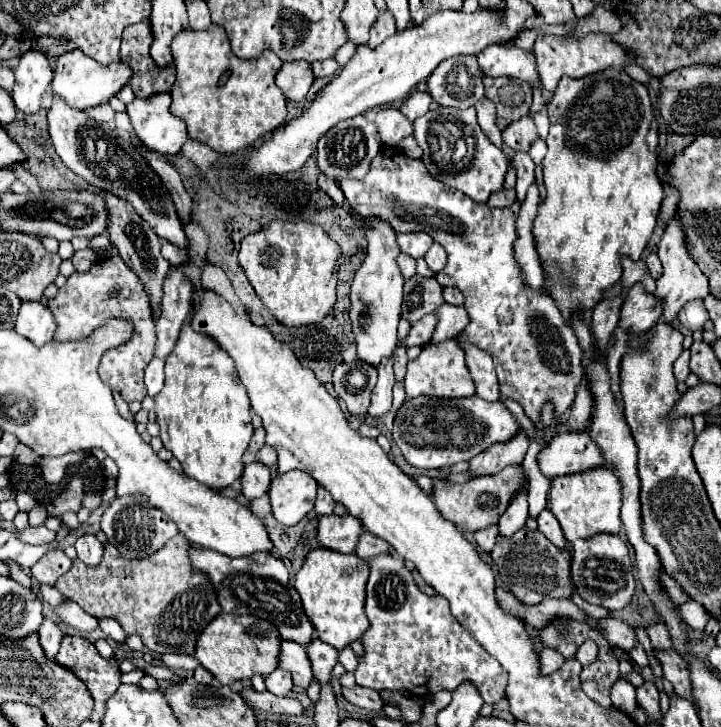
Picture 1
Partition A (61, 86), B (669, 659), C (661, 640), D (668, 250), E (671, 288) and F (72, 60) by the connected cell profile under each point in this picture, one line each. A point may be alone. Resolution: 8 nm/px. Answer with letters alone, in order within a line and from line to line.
A F
B
C
D E

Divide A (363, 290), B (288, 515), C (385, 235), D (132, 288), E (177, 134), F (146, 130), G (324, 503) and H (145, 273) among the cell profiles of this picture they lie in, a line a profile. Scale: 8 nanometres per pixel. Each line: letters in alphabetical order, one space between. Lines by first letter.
A C
B
D
E F
G
H

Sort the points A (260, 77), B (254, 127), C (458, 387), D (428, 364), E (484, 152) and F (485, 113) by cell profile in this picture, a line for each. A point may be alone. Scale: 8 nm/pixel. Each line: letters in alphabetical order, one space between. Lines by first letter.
A B
C D
E
F

